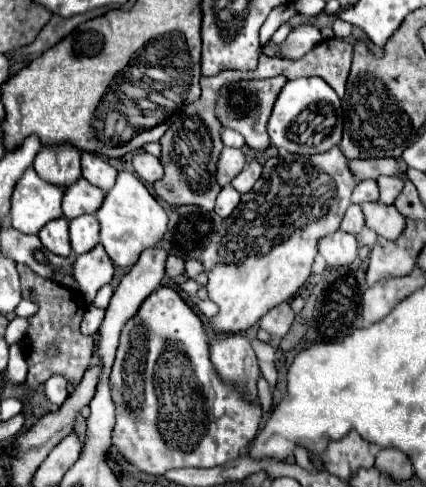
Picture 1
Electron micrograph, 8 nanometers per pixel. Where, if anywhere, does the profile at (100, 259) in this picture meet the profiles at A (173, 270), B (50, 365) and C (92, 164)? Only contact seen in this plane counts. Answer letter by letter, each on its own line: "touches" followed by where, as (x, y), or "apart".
A: apart
B: touches (83, 296)
C: apart

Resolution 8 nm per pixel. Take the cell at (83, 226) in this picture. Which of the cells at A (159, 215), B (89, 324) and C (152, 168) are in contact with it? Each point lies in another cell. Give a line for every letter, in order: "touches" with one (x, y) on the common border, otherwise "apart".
A: touches (100, 227)
B: apart
C: apart

